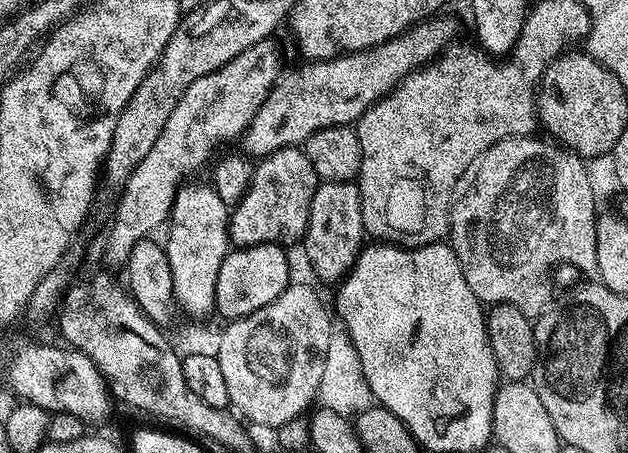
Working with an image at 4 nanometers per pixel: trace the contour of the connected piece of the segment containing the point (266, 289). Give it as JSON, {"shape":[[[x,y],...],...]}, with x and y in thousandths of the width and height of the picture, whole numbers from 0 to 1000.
{"shape":[[[424,536],[408,545],[384,545],[363,552],[358,576],[352,576],[352,603],[346,603],[342,687],[357,695],[357,706],[382,704],[409,682],[422,682],[465,623],[463,589],[457,563],[441,536]]]}

